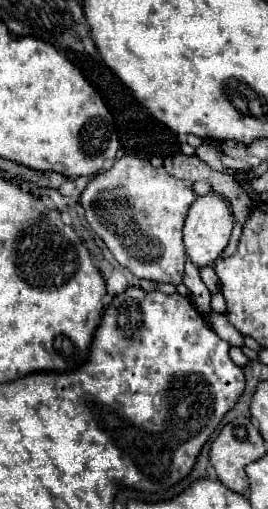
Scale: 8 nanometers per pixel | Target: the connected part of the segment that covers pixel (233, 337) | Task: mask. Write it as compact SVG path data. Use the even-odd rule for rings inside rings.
M210 310L210 312L200 312L200 314L204 316L204 320L208 320L210 328L212 328L222 340L226 340L226 342L232 344L232 346L242 346L242 344L244 344L242 334L228 322L226 314L220 314L220 312L214 312L214 310Z

